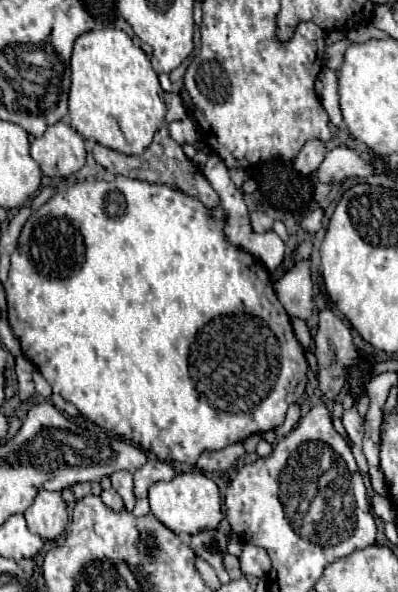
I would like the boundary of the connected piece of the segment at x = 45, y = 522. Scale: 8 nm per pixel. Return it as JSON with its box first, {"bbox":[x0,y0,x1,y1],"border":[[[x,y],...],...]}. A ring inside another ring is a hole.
{"bbox":[25,489,69,541],"border":[[[41,489],[33,501],[33,505],[25,511],[27,527],[37,533],[41,539],[51,541],[57,539],[69,521],[67,503],[63,501],[61,493]]]}

